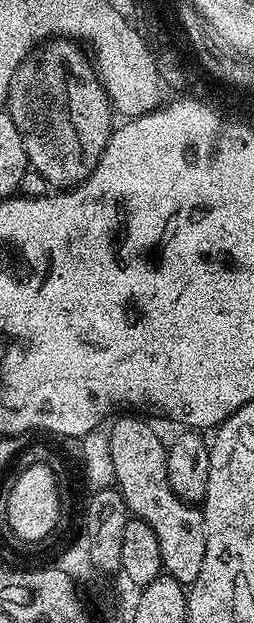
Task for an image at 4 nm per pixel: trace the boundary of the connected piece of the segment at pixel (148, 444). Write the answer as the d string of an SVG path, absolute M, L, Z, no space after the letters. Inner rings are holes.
M122 417L108 429L112 464L115 468L116 487L131 514L141 516L156 531L156 543L160 543L160 559L165 576L176 579L183 587L189 587L200 579L200 567L204 567L206 550L206 520L197 504L182 501L175 493L150 493L142 509L142 477L165 478L166 450L158 433L146 421L138 417Z

